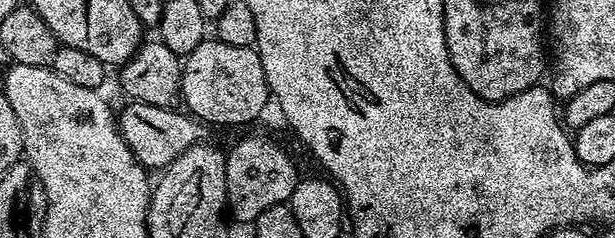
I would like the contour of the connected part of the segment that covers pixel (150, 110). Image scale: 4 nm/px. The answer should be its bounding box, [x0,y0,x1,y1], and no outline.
[118,102,208,170]

